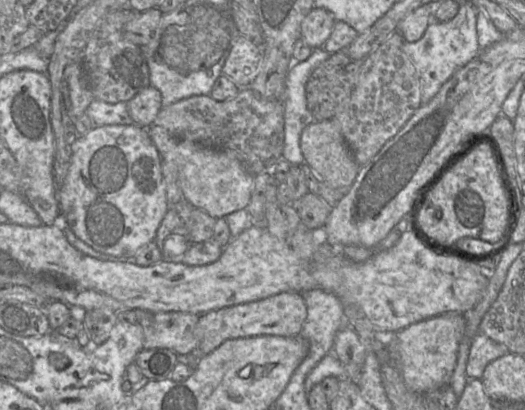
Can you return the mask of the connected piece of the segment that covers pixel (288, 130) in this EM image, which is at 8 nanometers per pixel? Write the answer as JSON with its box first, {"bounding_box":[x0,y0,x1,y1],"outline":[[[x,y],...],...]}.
{"bounding_box":[283,47,330,166],"outline":[[[322,47],[314,48],[305,61],[299,62],[292,57],[294,66],[285,80],[283,151],[283,159],[291,165],[301,166],[305,163],[300,147],[301,134],[305,127],[318,122],[307,108],[306,83],[312,71],[330,55]]]}

